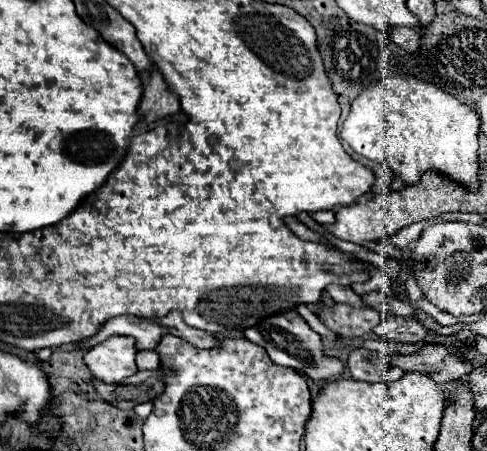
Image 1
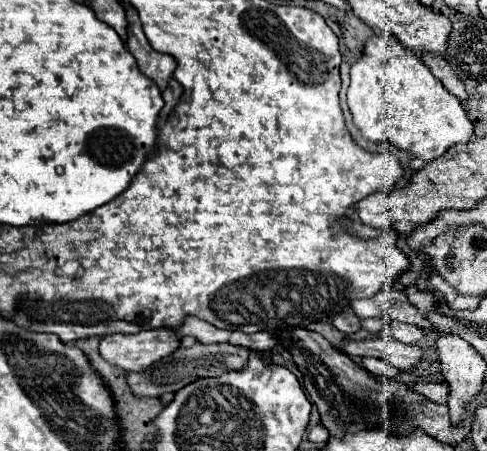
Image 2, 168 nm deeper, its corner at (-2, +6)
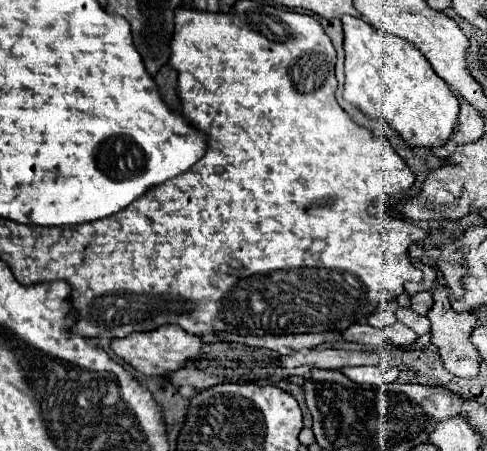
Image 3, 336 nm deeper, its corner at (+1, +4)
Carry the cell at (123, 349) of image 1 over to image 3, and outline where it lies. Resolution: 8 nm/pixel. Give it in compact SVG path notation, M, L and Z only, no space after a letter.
M160 326L152 332L136 332L112 342L112 350L146 376L166 376L170 372L176 372L176 368L182 368L188 360L194 360L200 354L202 346L204 342L200 336L188 334L180 326Z

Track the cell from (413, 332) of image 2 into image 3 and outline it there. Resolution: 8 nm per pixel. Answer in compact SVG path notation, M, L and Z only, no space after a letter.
M400 322L386 327L384 332L386 332L386 338L388 338L392 344L396 344L396 346L410 346L410 344L418 338L408 326L404 326L404 324L400 324Z

